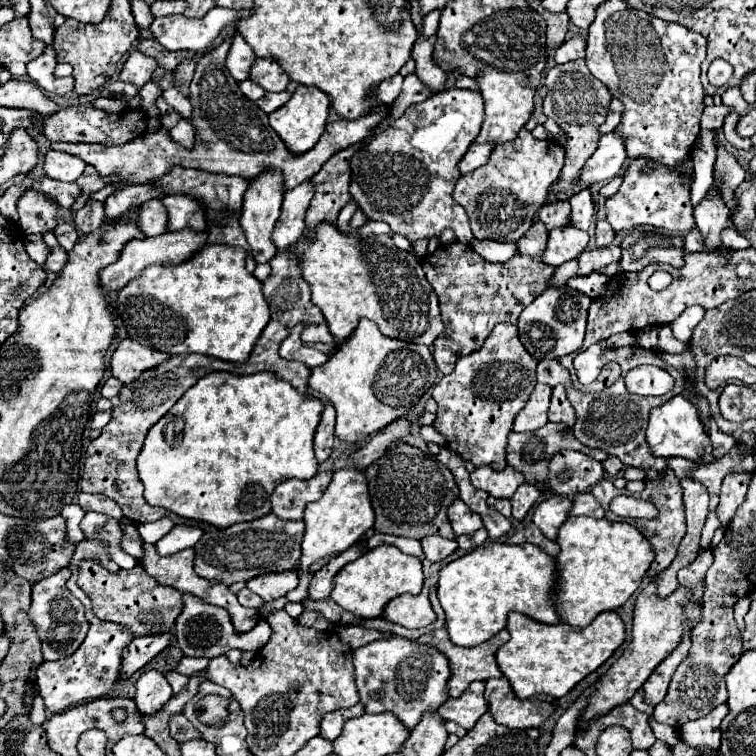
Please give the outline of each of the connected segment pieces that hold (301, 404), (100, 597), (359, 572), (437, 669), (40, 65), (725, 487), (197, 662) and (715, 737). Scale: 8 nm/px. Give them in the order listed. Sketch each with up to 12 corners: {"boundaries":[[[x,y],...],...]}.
{"boundaries":[[[209,373],[147,433],[147,503],[219,529],[319,469],[323,403]],[[83,561],[79,587],[103,621],[133,637],[175,629],[177,589],[143,567]],[[369,549],[335,575],[331,599],[361,619],[423,589],[417,557]],[[403,637],[353,655],[367,713],[413,729],[447,699],[449,659]],[[52,45],[27,65],[27,75],[45,91],[65,95],[72,76],[58,79]],[[729,473],[721,485],[717,515],[729,525],[743,503],[751,473]],[[183,657],[175,671],[189,677],[203,671],[205,657]],[[719,705],[681,727],[693,747],[719,749],[719,725],[729,707]]]}

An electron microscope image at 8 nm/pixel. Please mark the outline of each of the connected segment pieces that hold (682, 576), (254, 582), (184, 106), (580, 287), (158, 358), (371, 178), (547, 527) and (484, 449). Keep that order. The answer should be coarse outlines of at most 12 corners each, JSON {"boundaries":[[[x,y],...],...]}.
{"boundaries":[[[711,549],[701,551],[679,571],[679,583],[691,587],[697,599],[711,567]],[[297,571],[247,581],[263,601],[285,597],[299,585]],[[175,87],[163,93],[183,119],[191,121],[191,105]],[[601,273],[571,277],[567,287],[595,299],[607,289],[609,277]],[[123,339],[111,357],[115,379],[127,385],[171,355]],[[451,87],[351,157],[351,197],[409,241],[473,235],[451,193],[483,99]],[[547,497],[533,523],[547,539],[557,539],[571,511],[569,497]],[[495,325],[433,389],[433,427],[501,471],[537,385],[517,325]]]}

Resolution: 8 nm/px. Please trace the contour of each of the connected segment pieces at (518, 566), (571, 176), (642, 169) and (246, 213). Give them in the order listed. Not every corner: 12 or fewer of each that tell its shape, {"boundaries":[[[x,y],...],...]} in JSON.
{"boundaries":[[[487,541],[445,565],[451,641],[481,645],[511,611],[559,623],[555,557]],[[585,59],[555,65],[543,113],[567,133],[551,195],[583,189],[611,91]],[[633,159],[607,199],[613,231],[691,231],[693,173]],[[283,175],[249,181],[241,227],[257,263],[277,253],[269,241],[281,213]]]}

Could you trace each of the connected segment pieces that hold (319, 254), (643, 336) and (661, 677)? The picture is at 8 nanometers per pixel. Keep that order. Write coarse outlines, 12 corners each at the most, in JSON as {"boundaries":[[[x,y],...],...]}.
{"boundaries":[[[321,223],[299,251],[337,343],[367,317],[431,347],[443,331],[419,257]],[[645,327],[637,341],[645,349],[657,349],[657,327]],[[691,639],[651,673],[643,685],[643,701],[657,705],[667,695],[671,675],[687,657]]]}

